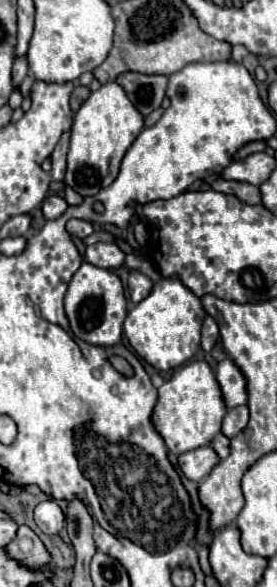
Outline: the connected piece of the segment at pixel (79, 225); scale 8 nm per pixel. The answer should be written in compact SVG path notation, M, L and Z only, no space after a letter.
M69 219L67 221L67 231L73 235L73 237L79 237L79 239L85 239L93 233L93 225L83 221L83 219Z

